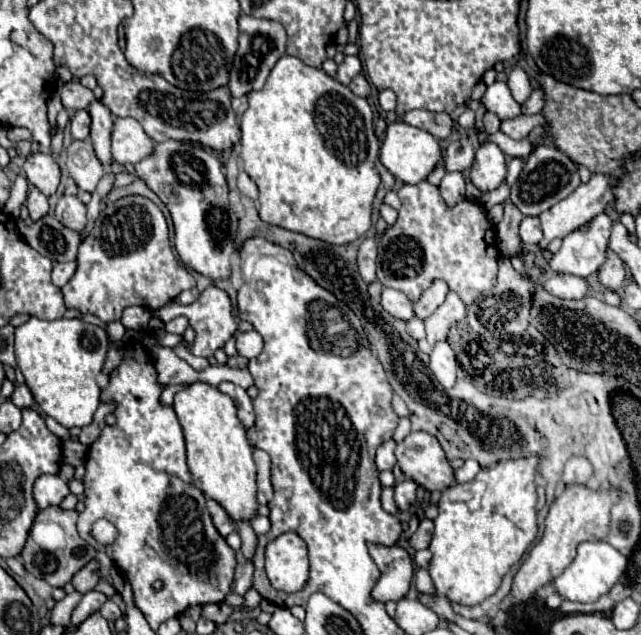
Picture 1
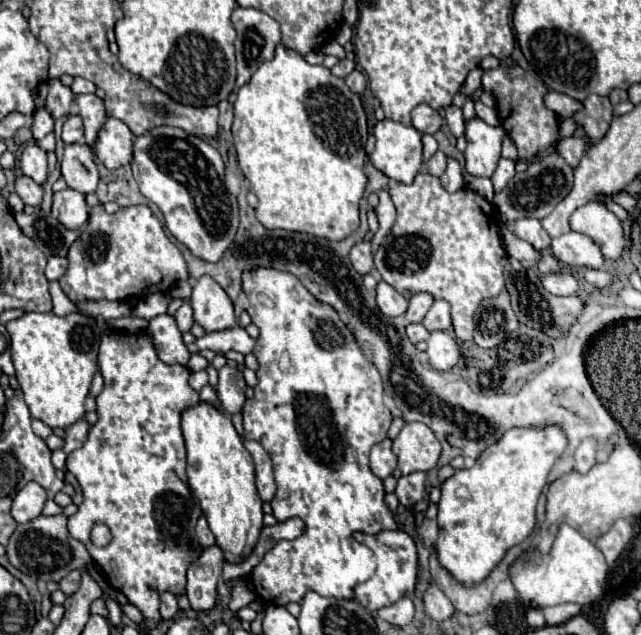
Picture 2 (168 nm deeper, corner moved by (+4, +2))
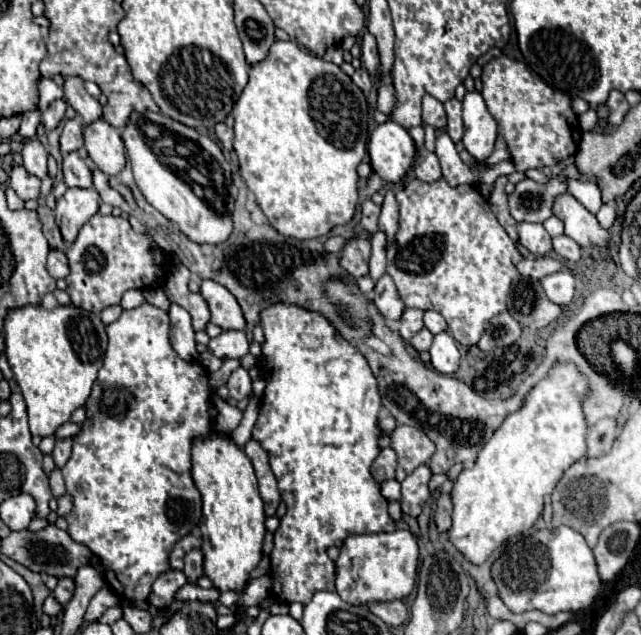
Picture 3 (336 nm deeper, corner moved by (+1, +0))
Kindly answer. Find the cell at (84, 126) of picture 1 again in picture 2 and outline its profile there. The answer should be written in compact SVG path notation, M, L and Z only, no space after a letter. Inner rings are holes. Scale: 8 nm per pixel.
M68 116L62 128L62 140L64 144L74 144L84 140L84 128L82 128L82 118L80 116Z

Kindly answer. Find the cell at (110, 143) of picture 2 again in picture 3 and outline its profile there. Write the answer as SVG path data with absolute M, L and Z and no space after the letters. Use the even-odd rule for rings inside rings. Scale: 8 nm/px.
M97 120L83 128L85 148L89 158L109 176L119 174L125 168L125 144L117 128L105 120Z

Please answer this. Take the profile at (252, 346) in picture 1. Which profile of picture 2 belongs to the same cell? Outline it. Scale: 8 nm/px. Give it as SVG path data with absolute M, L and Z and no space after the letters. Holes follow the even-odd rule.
M234 326L220 332L208 332L204 338L198 338L194 344L188 346L190 352L198 350L212 350L216 354L226 354L228 350L250 354L254 348L254 340L248 336L248 332L242 326Z

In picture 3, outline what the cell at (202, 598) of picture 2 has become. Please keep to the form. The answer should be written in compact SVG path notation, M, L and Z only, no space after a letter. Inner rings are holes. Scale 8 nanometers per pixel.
M191 550L187 556L185 556L185 568L183 568L183 574L187 576L187 582L189 584L195 584L203 574L203 552L201 550Z

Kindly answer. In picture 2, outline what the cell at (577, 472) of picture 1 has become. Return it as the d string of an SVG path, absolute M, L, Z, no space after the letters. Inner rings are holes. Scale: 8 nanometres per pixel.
M586 438L576 450L576 466L574 466L574 470L588 472L596 462L596 452L598 452L598 442L594 438Z

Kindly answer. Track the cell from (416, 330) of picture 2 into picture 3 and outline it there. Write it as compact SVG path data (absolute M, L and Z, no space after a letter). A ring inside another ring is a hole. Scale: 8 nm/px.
M427 328L419 330L419 332L417 332L417 334L413 334L413 338L411 338L411 346L413 346L417 352L429 350L431 342L433 342L433 334L431 334Z

